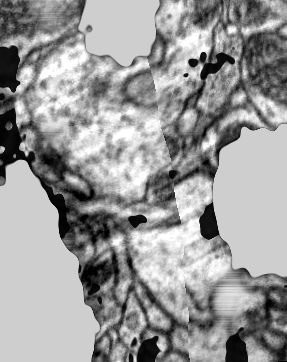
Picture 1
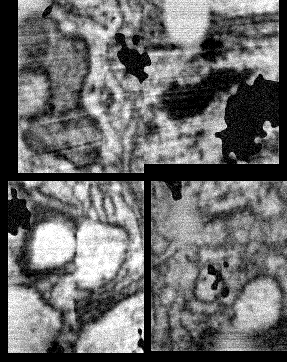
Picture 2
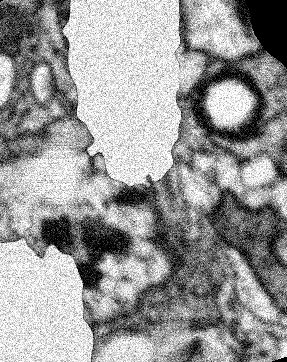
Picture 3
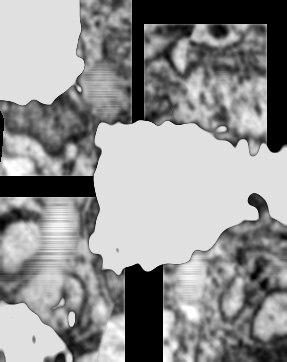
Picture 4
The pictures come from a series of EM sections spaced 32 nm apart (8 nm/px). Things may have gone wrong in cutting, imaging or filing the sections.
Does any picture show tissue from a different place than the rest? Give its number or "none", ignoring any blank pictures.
1

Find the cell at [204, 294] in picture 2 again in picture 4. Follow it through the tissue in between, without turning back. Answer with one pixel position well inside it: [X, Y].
[234, 300]

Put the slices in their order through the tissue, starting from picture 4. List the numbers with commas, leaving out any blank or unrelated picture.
4, 3, 2

